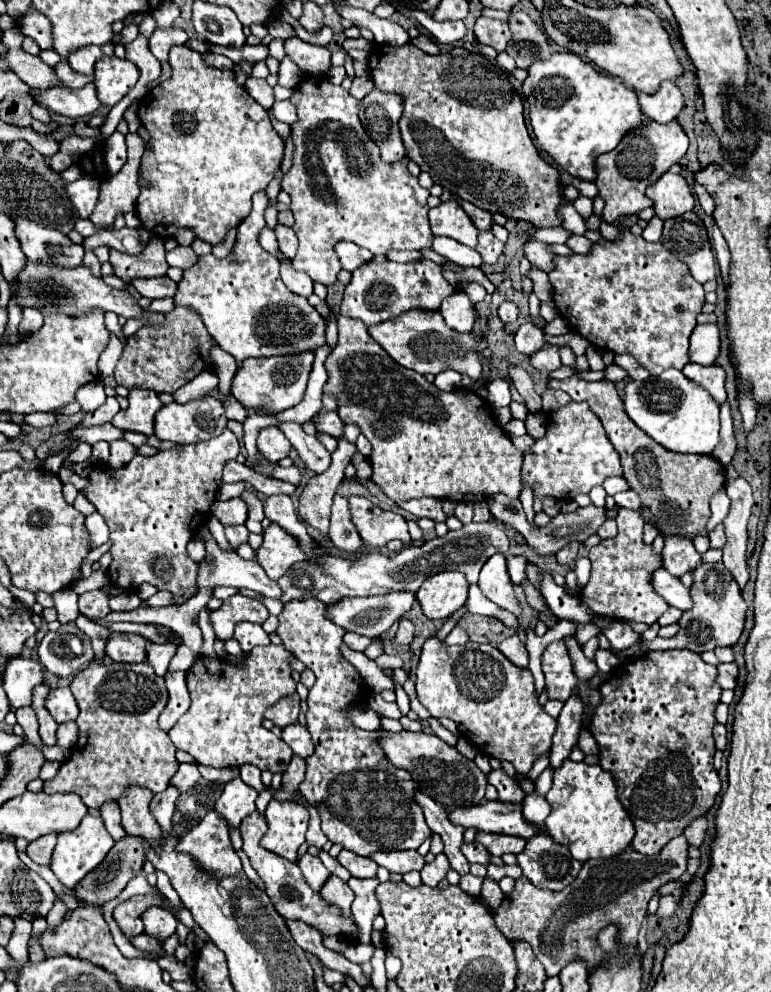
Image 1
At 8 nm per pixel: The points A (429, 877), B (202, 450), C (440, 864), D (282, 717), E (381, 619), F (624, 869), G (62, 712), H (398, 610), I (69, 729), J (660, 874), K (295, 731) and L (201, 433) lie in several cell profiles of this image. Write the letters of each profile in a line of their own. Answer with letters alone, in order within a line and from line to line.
A C
B
D
E H
F J
G
I
K
L

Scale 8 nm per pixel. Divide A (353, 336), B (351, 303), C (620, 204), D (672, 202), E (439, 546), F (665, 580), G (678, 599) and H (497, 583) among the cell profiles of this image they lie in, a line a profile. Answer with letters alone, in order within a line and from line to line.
A
B
C
D
E
F G
H

